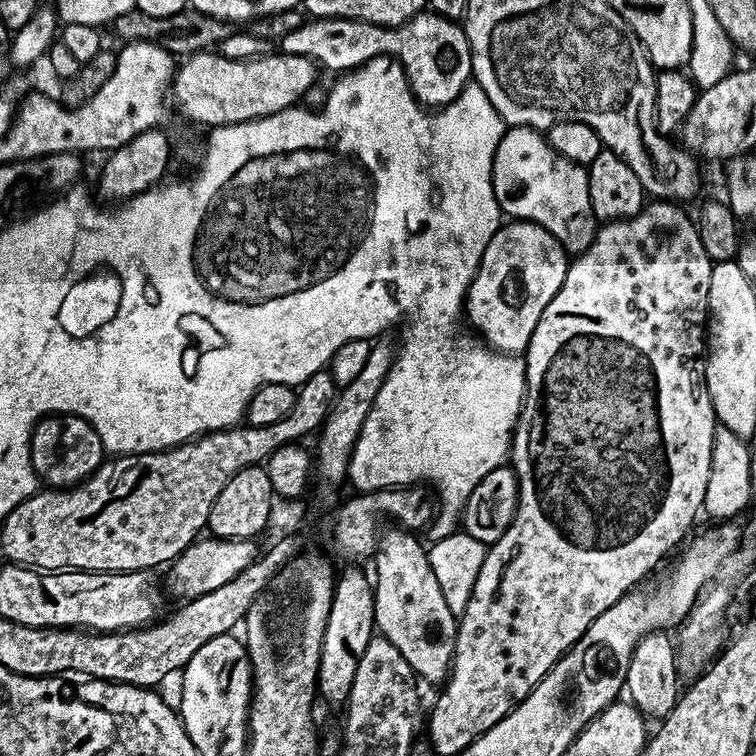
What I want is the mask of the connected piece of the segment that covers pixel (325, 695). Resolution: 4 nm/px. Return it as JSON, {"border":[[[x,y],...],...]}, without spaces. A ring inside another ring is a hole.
{"border":[[[348,566],[344,573],[339,573],[336,589],[332,592],[332,609],[330,618],[326,620],[326,634],[322,636],[322,654],[318,670],[318,696],[328,704],[343,705],[347,701],[354,674],[358,670],[358,662],[362,662],[362,653],[370,646],[376,632],[374,618],[374,584],[363,572],[363,567]]]}

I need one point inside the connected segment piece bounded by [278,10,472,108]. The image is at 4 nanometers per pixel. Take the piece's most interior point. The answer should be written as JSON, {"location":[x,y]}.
{"location":[435,54]}

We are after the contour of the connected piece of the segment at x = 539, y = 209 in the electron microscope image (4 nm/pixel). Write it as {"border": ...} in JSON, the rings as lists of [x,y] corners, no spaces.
{"border":[[[509,127],[498,142],[498,150],[494,150],[494,166],[492,167],[492,185],[494,198],[498,198],[498,206],[505,217],[512,220],[529,220],[542,226],[564,247],[569,254],[585,252],[594,242],[598,221],[590,206],[590,182],[588,170],[583,164],[570,162],[562,158],[558,150],[550,146],[547,135],[534,128]]]}

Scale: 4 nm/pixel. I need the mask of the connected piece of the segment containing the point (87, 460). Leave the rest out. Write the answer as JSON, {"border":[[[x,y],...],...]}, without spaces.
{"border":[[[53,414],[37,422],[36,429],[32,432],[30,458],[37,477],[43,483],[45,480],[48,488],[72,488],[100,469],[106,453],[90,422],[81,416]]]}

